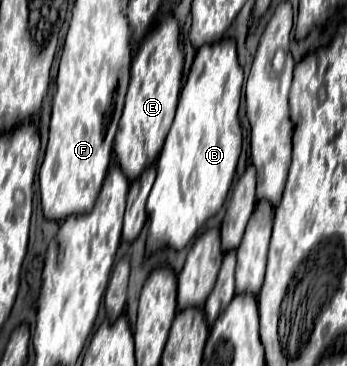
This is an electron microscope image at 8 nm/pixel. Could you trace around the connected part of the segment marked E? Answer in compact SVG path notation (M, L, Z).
M175 17L163 19L143 39L131 63L131 81L125 99L125 109L115 135L115 155L123 173L133 181L139 173L157 161L167 129L171 127L177 99L181 91L183 51L179 45L179 21Z

